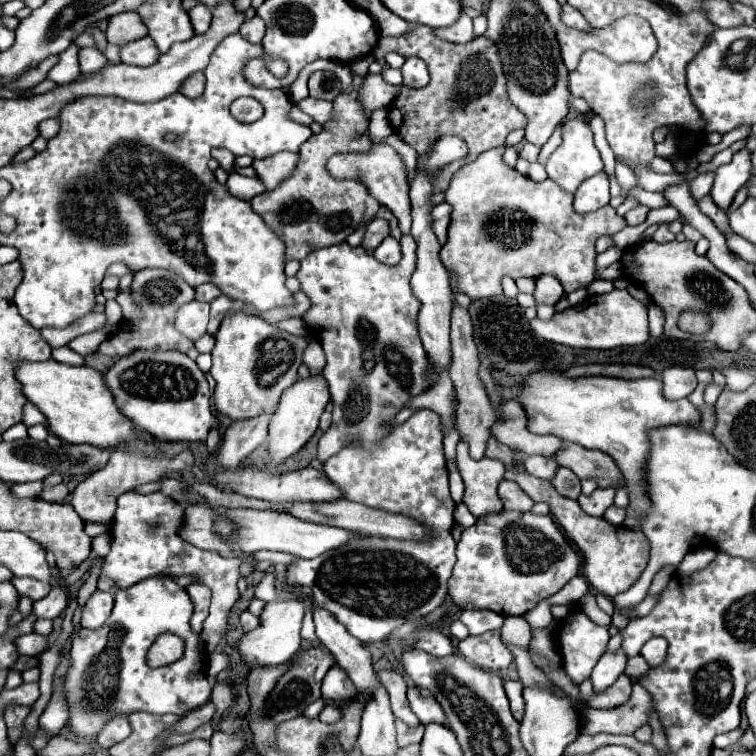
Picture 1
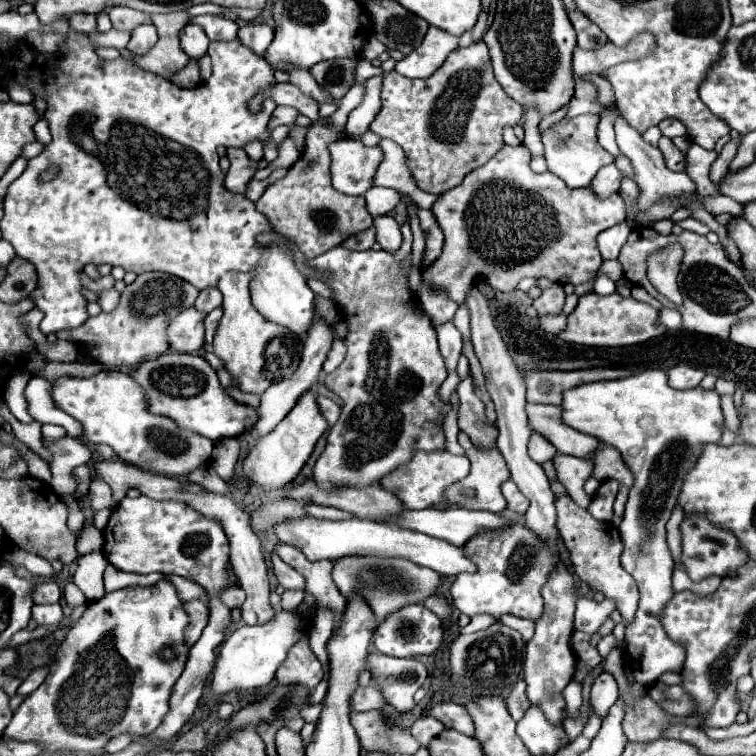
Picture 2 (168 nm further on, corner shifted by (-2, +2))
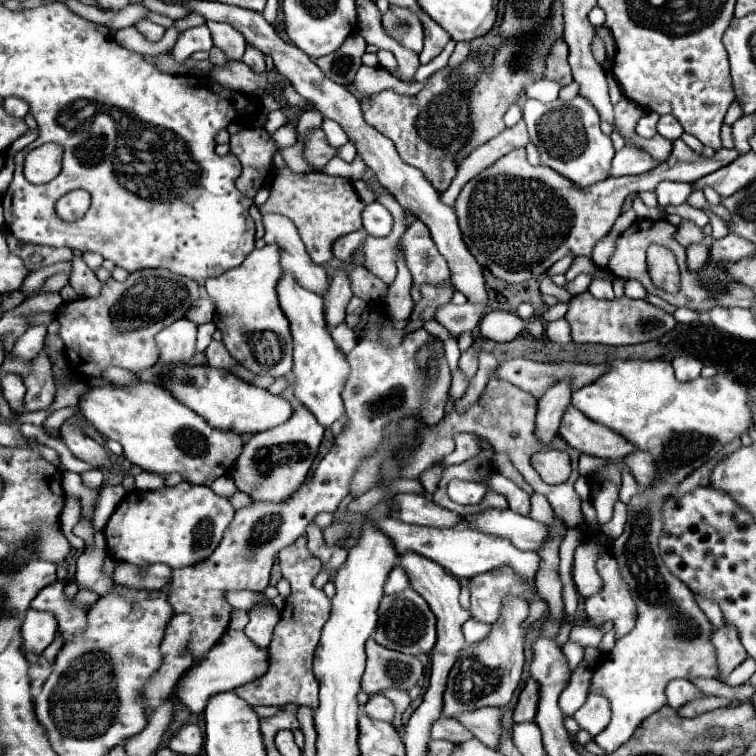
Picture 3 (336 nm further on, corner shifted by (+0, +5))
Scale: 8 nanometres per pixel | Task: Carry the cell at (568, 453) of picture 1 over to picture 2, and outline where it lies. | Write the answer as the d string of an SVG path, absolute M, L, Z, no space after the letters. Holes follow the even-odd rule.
M601 446L595 454L593 454L593 462L595 462L595 470L593 476L603 482L603 480L617 480L623 486L633 486L633 474L629 472L621 452L617 452L617 448L613 446Z

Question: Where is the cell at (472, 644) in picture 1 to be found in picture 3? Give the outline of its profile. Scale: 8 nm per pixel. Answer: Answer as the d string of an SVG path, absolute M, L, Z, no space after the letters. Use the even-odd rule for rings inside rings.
M509 597L505 601L505 609L499 621L493 623L491 633L481 639L479 643L465 645L459 653L457 663L453 665L447 689L443 697L443 715L455 717L467 709L481 709L481 707L497 707L507 705L517 689L525 665L525 619L529 617L529 605L519 601L517 597Z

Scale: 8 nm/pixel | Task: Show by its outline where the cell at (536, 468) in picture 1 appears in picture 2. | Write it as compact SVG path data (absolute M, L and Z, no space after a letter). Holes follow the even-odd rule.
M531 432L531 438L529 438L529 456L543 464L547 460L551 460L553 456L557 454L557 450L553 448L553 444L549 444L549 440L545 440L543 436L537 436L537 432Z

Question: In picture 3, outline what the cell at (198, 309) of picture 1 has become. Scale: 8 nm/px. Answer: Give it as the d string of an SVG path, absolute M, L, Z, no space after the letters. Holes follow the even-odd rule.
M181 317L179 321L161 329L161 333L155 337L159 341L159 363L161 365L187 363L189 357L195 353L195 335L197 325L191 323L187 317Z

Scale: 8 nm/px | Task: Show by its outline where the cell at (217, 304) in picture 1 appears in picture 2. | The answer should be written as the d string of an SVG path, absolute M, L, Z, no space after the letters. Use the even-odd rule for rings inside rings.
M217 308L217 310L209 312L209 314L205 316L205 320L203 320L203 324L205 324L205 342L207 342L207 344L213 342L213 334L215 334L215 330L217 330L217 324L219 324L221 314L223 314L223 310Z

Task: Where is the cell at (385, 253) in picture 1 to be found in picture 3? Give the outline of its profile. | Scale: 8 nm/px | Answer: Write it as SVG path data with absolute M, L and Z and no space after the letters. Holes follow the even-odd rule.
M379 201L369 203L363 211L363 227L371 237L387 237L393 229L393 215Z

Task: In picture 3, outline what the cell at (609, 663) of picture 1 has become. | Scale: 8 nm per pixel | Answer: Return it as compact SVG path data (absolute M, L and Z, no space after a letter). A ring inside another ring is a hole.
M591 693L585 701L585 705L573 715L575 721L579 723L581 729L589 731L591 737L595 737L597 733L601 733L611 719L611 705L607 701L605 695L599 693Z

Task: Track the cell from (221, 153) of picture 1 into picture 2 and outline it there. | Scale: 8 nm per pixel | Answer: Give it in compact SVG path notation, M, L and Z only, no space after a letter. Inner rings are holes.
M229 148L227 156L231 160L231 168L225 178L225 188L237 194L245 194L247 184L257 172L257 160L251 160L243 148Z

